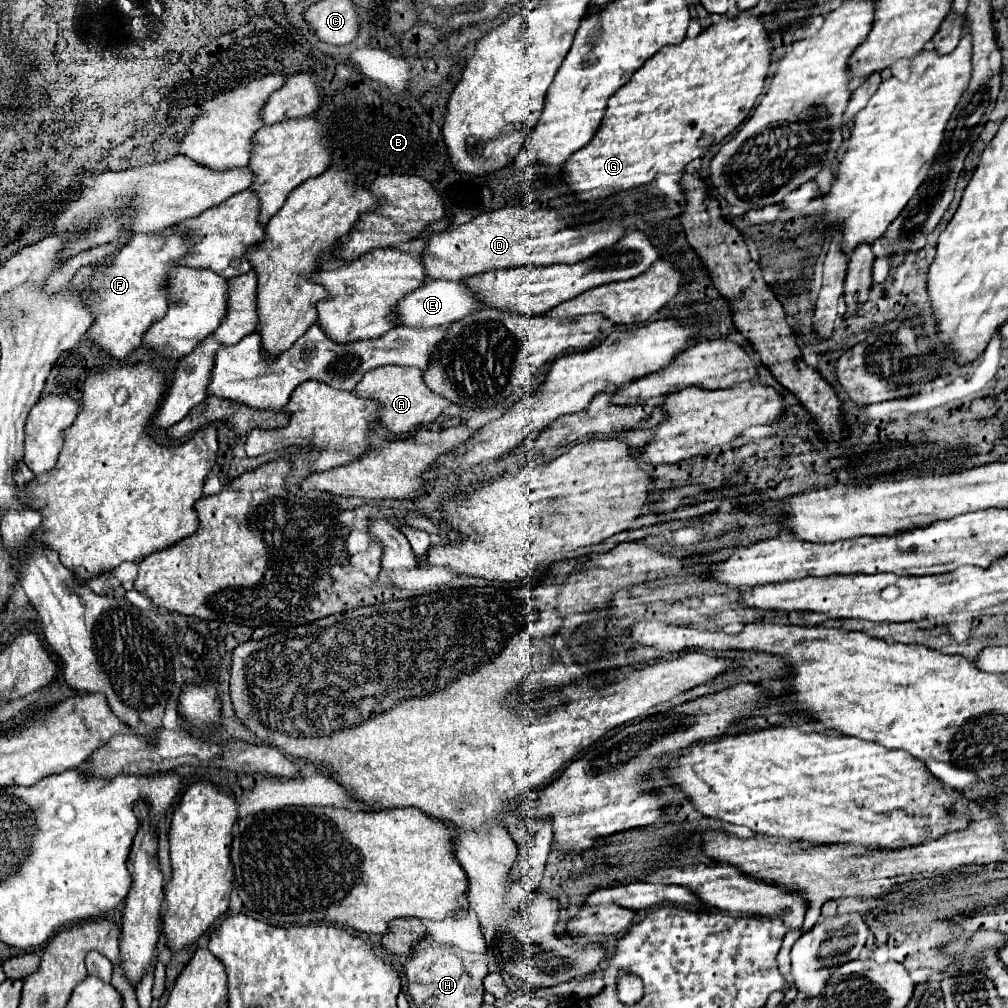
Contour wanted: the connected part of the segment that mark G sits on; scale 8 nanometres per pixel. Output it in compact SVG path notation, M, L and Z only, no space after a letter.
M746 10L744 14L740 14L738 18L730 20L730 22L718 22L714 26L710 26L708 30L704 30L698 38L686 38L682 44L676 44L676 46L666 46L666 50L660 50L660 54L656 54L656 58L650 58L634 76L632 76L632 82L628 82L628 86L622 86L610 100L608 100L608 106L606 106L606 114L602 118L602 124L600 124L600 130L596 132L596 136L592 138L592 142L584 148L580 148L572 158L568 158L568 162L564 162L562 166L562 178L564 182L572 188L572 194L576 194L578 202L586 204L586 210L584 212L592 212L596 210L608 196L614 196L616 192L622 192L622 190L632 190L632 188L638 188L638 186L644 186L644 184L650 184L658 172L682 172L686 168L688 162L696 160L696 158L702 158L706 152L704 148L698 148L698 140L708 134L714 138L714 144L720 144L730 132L734 132L750 114L750 110L754 108L756 104L756 98L762 94L762 88L764 88L764 80L766 80L766 72L768 72L768 66L770 66L770 54L772 54L772 48L770 48L770 40L766 36L766 30L764 30L764 24L762 24L762 18L754 18L750 10Z

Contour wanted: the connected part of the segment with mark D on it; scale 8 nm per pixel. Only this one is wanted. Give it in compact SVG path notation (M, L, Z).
M507 206L494 210L494 212L484 212L476 218L472 218L466 224L450 224L444 232L432 232L428 236L426 248L422 252L422 262L426 276L432 280L464 280L474 274L482 274L488 270L500 270L500 268L516 268L516 266L548 266L548 264L576 264L578 260L586 260L592 254L596 254L602 248L612 246L618 238L624 236L624 228L616 224L606 224L604 230L596 230L596 224L586 226L580 230L579 226L562 226L562 220L558 218L556 210L536 210L528 212L524 208Z

